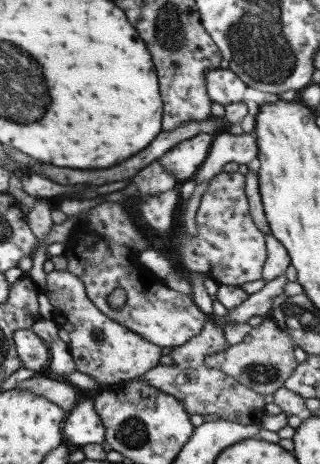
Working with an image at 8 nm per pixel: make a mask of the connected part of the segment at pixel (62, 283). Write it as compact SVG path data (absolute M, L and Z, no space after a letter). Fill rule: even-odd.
M54 270L47 274L43 293L53 305L51 320L69 335L68 348L74 357L76 369L90 375L96 383L106 387L129 382L159 365L161 348L107 317L89 299L86 285L73 273Z

